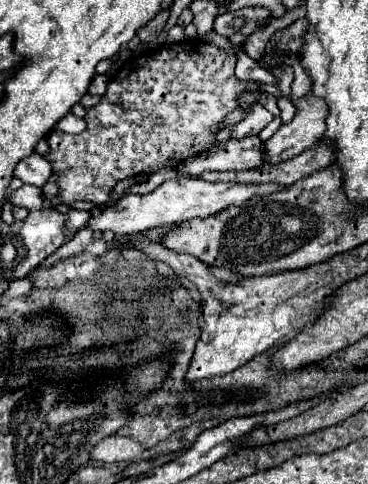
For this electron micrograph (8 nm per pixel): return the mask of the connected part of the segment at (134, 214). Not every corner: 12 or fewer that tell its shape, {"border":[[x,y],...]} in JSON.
{"border":[[175,177],[87,223],[119,235],[209,217],[279,185]]}

